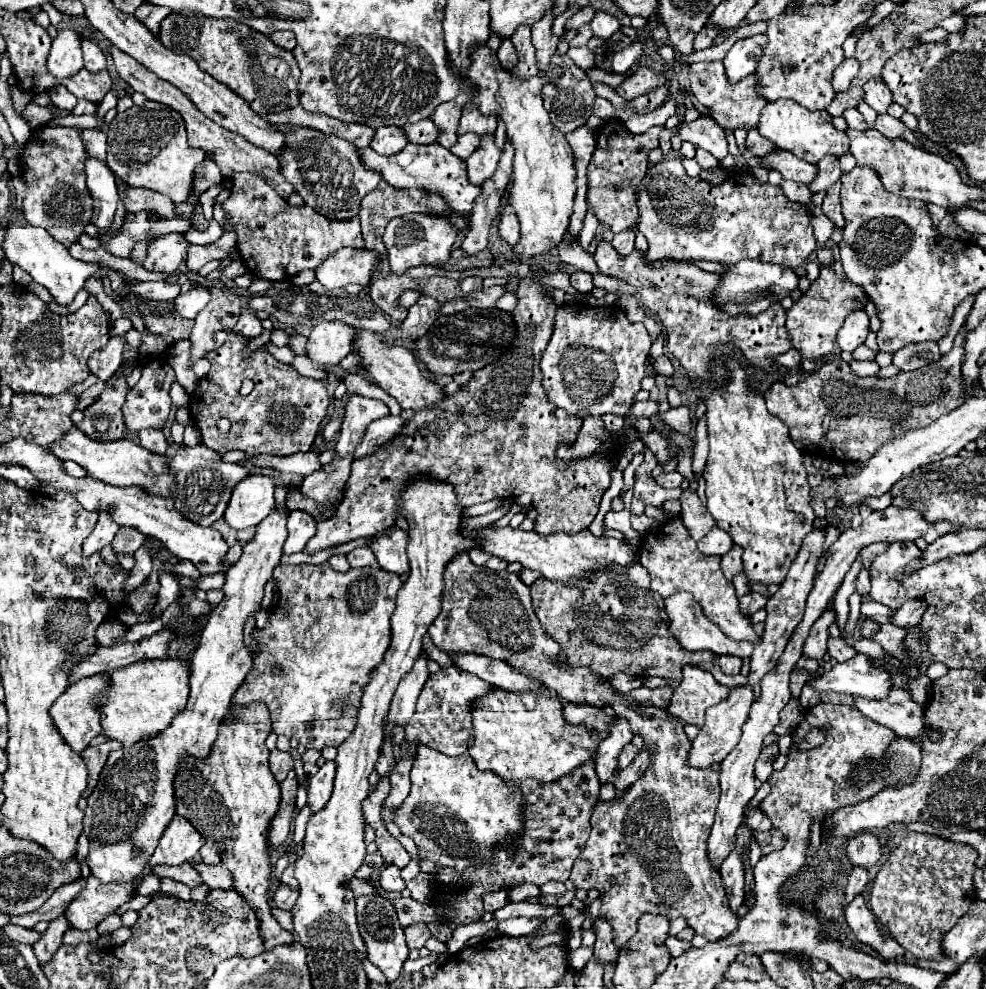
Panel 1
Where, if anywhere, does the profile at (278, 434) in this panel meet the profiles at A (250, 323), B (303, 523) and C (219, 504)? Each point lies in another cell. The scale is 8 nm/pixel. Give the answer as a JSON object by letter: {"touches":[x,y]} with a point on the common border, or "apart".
{"A":{"touches":[241,336]},"B":"apart","C":{"touches":[211,448]}}

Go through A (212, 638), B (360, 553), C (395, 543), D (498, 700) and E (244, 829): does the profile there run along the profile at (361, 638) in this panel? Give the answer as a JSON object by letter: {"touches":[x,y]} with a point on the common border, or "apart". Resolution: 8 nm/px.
{"A":{"touches":[244,678]},"B":{"touches":[363,566]},"C":{"touches":[388,571]},"D":"apart","E":{"touches":[250,703]}}

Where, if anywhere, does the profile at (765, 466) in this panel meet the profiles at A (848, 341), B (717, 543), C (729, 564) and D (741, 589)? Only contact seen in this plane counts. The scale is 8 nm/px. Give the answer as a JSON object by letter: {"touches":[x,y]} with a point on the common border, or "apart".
{"A":"apart","B":{"touches":[726,532]},"C":{"touches":[741,555]},"D":{"touches":[747,578]}}

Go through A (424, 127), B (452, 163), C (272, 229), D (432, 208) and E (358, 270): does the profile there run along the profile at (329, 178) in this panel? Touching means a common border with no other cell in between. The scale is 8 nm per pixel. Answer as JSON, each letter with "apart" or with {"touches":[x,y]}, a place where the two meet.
{"A":"apart","B":{"touches":[365,166]},"C":{"touches":[326,217]},"D":{"touches":[364,197]},"E":"apart"}

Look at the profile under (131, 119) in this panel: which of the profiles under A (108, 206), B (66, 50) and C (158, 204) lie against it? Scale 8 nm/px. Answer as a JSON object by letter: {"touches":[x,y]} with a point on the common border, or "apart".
{"A":{"touches":[110,168]},"B":"apart","C":{"touches":[153,191]}}

